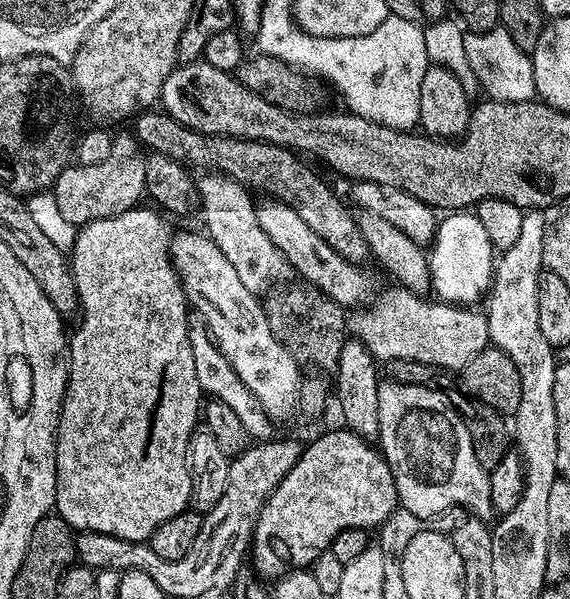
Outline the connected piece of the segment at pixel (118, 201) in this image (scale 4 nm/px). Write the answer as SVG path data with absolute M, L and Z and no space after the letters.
M112 135L109 157L94 166L84 164L66 165L55 183L51 193L57 204L57 210L66 222L76 228L105 217L115 217L121 211L136 207L145 196L143 187L143 161L145 152L138 138Z

